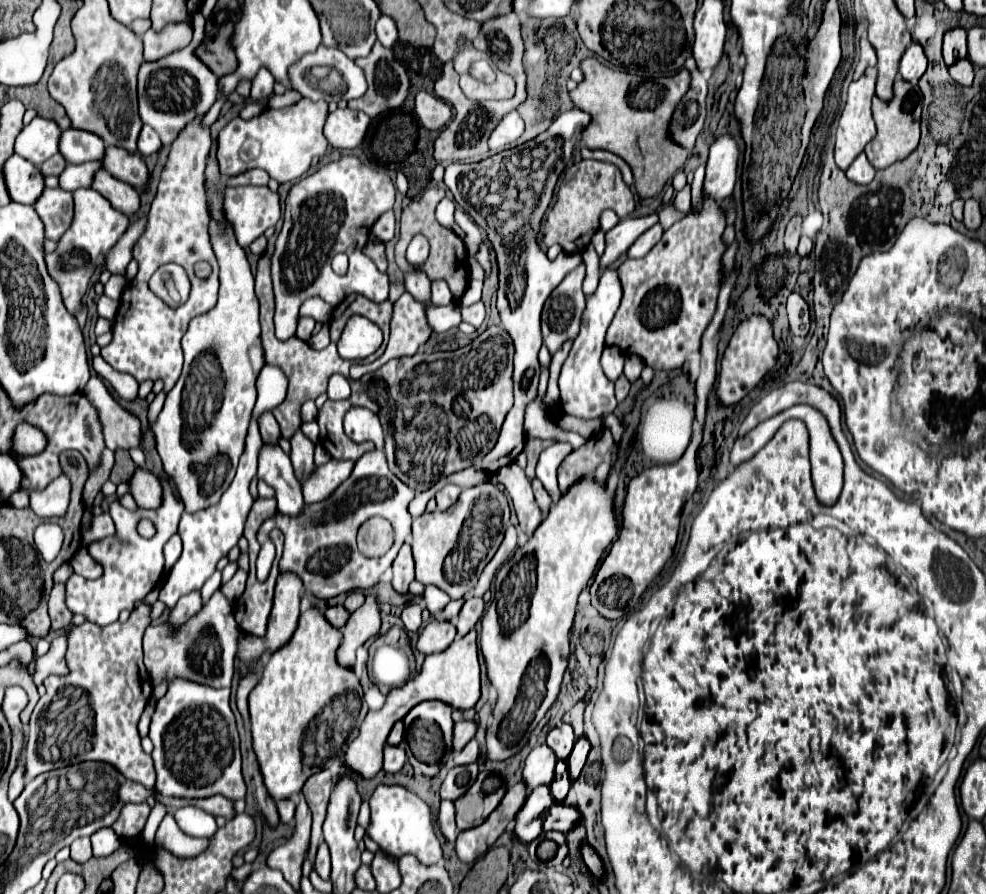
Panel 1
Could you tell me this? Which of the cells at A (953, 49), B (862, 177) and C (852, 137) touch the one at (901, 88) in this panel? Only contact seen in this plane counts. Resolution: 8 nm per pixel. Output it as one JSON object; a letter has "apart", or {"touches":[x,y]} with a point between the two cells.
{"A":"apart","B":{"touches":[870,162]},"C":{"touches":[875,133]}}

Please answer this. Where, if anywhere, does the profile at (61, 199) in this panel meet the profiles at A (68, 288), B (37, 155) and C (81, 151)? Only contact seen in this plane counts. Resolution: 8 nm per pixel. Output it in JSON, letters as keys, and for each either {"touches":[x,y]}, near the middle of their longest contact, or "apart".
{"A":{"touches":[72,220]},"B":"apart","C":"apart"}

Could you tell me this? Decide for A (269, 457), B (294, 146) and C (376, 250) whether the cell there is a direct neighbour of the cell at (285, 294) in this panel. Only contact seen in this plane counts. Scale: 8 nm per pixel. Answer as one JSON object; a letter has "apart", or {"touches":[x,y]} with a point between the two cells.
{"A":"apart","B":{"touches":[301,177]},"C":{"touches":[371,259]}}

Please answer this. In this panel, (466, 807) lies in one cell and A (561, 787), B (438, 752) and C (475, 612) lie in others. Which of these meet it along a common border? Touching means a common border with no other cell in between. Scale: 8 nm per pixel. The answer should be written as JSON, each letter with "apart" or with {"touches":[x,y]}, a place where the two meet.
{"A":"apart","B":"apart","C":"apart"}

